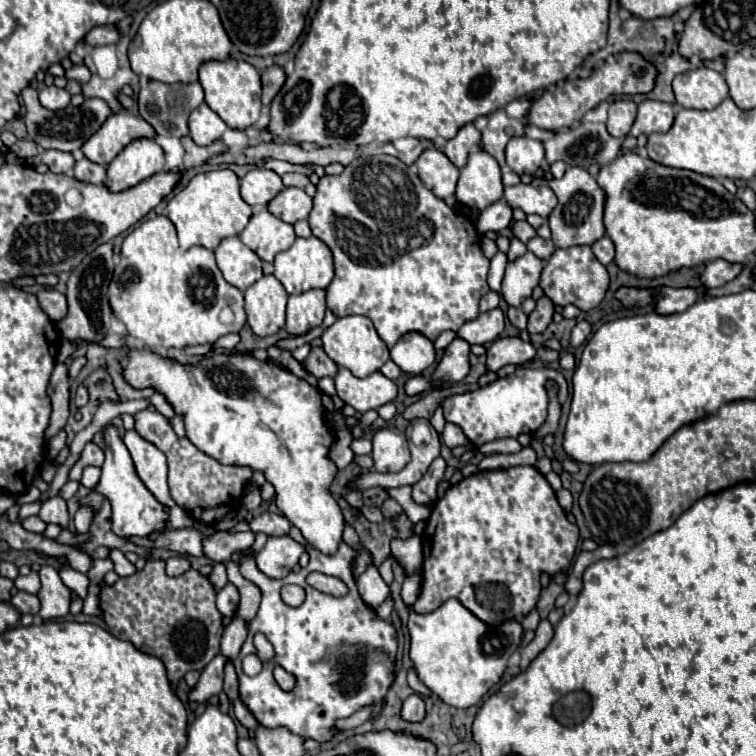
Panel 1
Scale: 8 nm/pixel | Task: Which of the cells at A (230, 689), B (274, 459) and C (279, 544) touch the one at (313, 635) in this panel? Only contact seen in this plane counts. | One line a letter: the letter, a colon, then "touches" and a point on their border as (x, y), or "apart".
A: touches (236, 677)
B: touches (321, 551)
C: touches (266, 574)

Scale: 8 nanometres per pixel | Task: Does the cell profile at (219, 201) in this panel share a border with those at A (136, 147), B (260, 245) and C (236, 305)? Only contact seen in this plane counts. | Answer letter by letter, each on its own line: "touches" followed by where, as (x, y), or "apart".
A: apart
B: touches (247, 223)
C: touches (179, 243)

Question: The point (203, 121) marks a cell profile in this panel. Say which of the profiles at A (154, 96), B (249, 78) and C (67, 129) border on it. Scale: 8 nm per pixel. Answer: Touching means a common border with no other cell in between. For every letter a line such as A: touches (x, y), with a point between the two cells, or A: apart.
A: touches (190, 114)
B: touches (216, 113)
C: apart

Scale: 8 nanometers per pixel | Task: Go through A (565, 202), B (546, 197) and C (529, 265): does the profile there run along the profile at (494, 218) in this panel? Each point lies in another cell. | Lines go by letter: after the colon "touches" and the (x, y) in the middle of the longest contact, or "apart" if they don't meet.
A: apart
B: touches (507, 203)
C: apart

